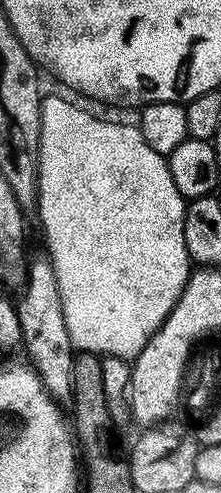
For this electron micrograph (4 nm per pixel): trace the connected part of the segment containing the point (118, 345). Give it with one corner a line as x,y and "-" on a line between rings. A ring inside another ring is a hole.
46,94
41,101
41,160
37,182
37,215
45,230
45,243
49,246
47,258
53,265
55,281
59,281
59,301
63,305
63,321
67,321
67,333
74,348
81,353
98,357
113,355
116,359
132,361
147,345
147,341
163,325
173,311
177,299
189,282
191,260
185,248
185,208
187,201
175,189
175,181
169,172
166,156
155,153
147,141
143,141
140,126
129,123
108,123
81,107
76,107
61,95

